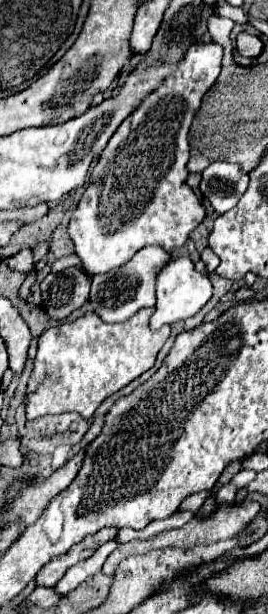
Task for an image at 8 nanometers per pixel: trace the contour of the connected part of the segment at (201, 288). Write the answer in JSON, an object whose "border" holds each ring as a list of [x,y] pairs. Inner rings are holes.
{"border":[[[188,257],[170,259],[156,277],[156,311],[150,317],[150,329],[158,331],[162,325],[172,325],[176,321],[196,315],[206,301],[212,297],[212,283],[208,275],[202,275],[194,269],[194,263]]]}

